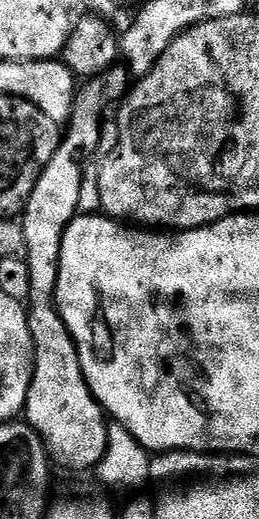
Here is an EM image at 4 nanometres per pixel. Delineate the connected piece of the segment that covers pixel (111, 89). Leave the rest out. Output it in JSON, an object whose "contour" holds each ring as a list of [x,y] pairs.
{"contour":[[[111,78],[89,79],[78,88],[75,108],[71,111],[69,126],[66,128],[68,131],[65,131],[65,134],[60,138],[59,146],[56,147],[49,165],[41,173],[41,177],[37,181],[37,185],[27,202],[27,207],[21,216],[21,222],[25,229],[25,241],[27,242],[26,261],[29,265],[29,281],[31,282],[31,298],[27,320],[29,321],[29,333],[33,337],[33,345],[35,346],[35,371],[31,375],[31,384],[27,394],[25,421],[43,439],[43,444],[47,447],[47,453],[52,464],[56,468],[64,467],[67,471],[94,472],[105,457],[105,449],[107,448],[109,419],[103,410],[103,406],[91,396],[91,390],[81,369],[79,351],[75,348],[73,337],[55,305],[55,286],[59,276],[59,254],[63,244],[63,234],[80,210],[79,198],[83,195],[83,166],[86,165],[87,158],[99,147],[99,126],[103,123],[103,114],[106,113],[107,106],[115,102],[118,104],[124,98],[129,87],[128,83],[117,82]]]}

